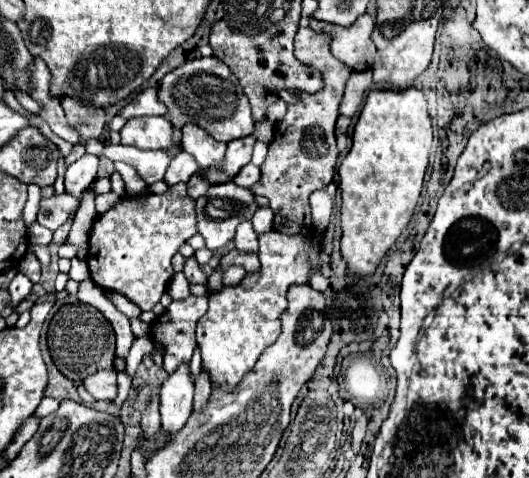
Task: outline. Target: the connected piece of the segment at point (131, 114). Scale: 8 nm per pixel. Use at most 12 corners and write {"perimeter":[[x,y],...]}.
{"perimeter":[[156,88],[136,94],[120,112],[122,118],[166,114]]}

